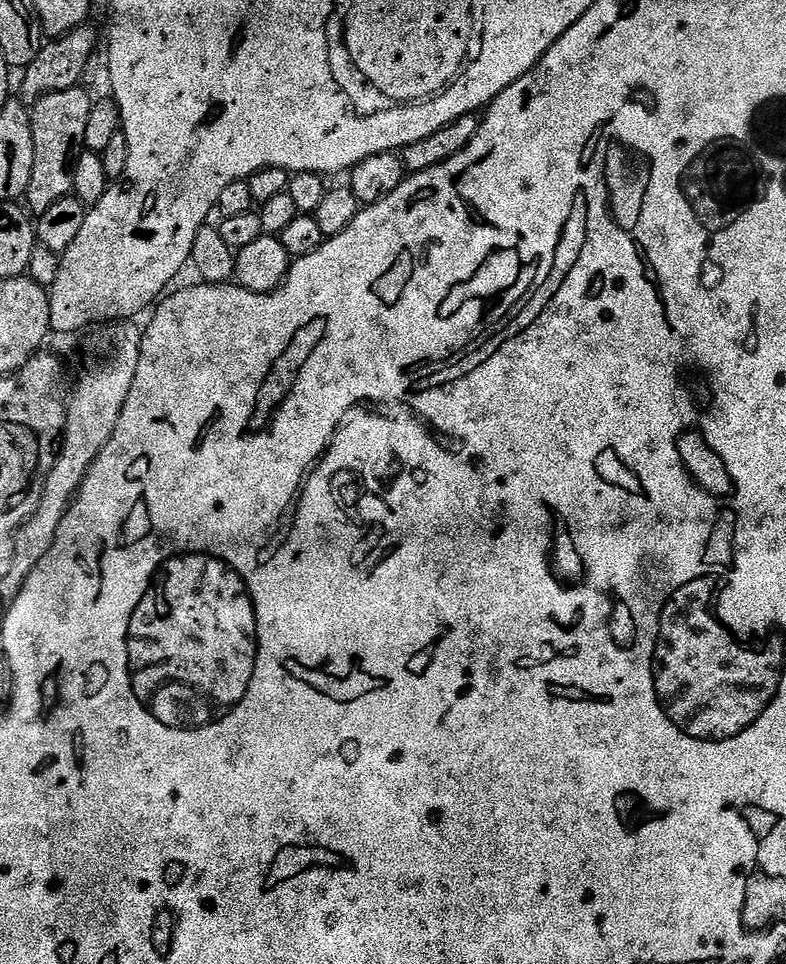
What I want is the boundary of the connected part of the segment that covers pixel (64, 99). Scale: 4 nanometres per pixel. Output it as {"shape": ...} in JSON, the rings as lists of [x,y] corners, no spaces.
{"shape":[[[77,86],[70,90],[58,90],[45,96],[31,105],[32,113],[32,133],[34,134],[34,170],[30,174],[30,186],[26,193],[26,208],[29,213],[39,214],[50,210],[54,202],[65,200],[67,196],[72,195],[74,186],[74,166],[76,159],[80,157],[81,152],[85,151],[84,139],[86,138],[86,118],[90,118],[93,97],[88,97],[83,92],[83,87]]]}

